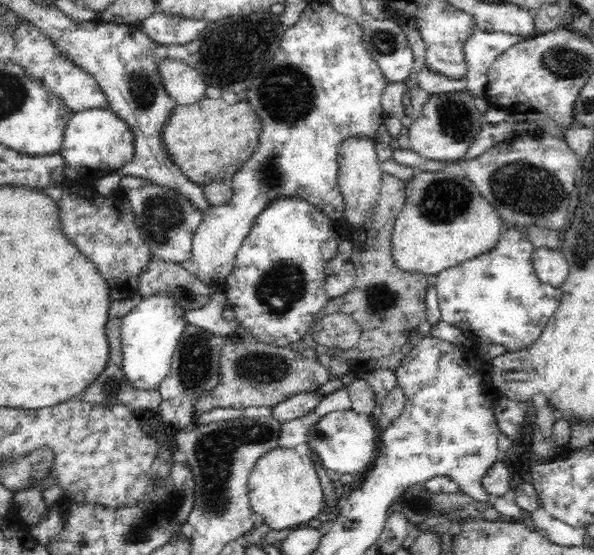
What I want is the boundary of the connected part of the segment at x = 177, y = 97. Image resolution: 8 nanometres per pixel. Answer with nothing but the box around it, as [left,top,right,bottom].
[160,58,207,106]

